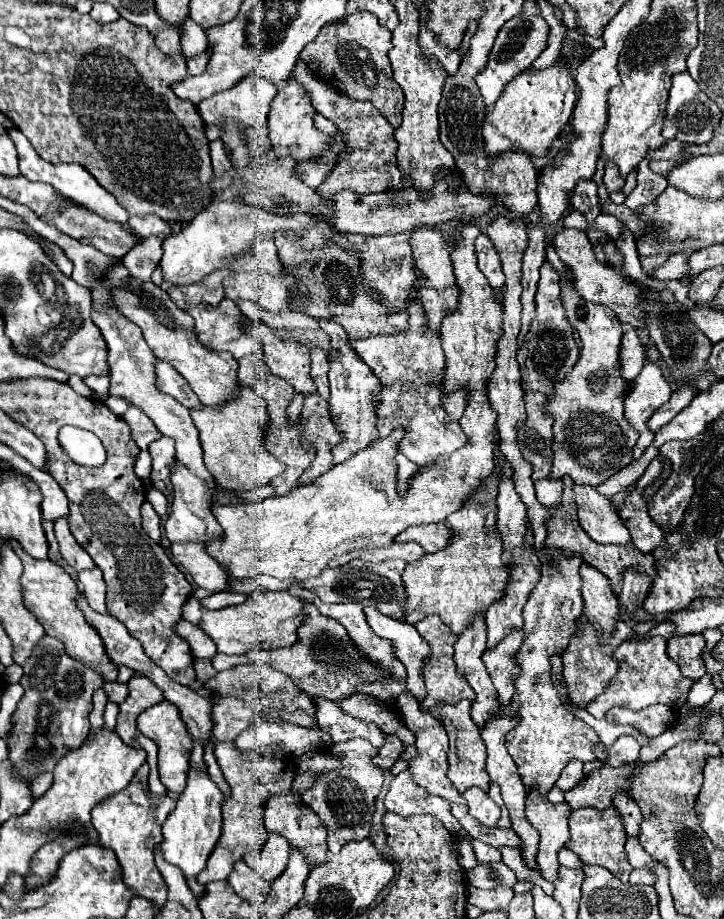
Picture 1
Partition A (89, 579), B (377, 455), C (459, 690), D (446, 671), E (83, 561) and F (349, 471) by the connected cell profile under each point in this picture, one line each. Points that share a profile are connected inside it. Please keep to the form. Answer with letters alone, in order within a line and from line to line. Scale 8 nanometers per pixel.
A
B F
C D
E

